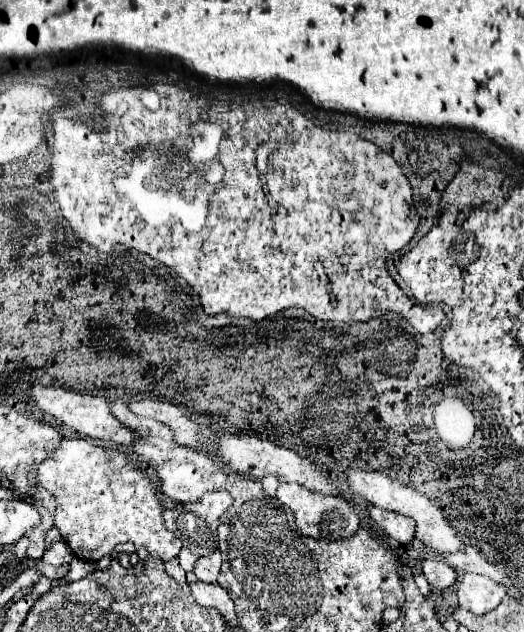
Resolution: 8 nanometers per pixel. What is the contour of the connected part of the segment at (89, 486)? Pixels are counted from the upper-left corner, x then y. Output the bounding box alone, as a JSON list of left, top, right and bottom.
[38,438,182,562]

